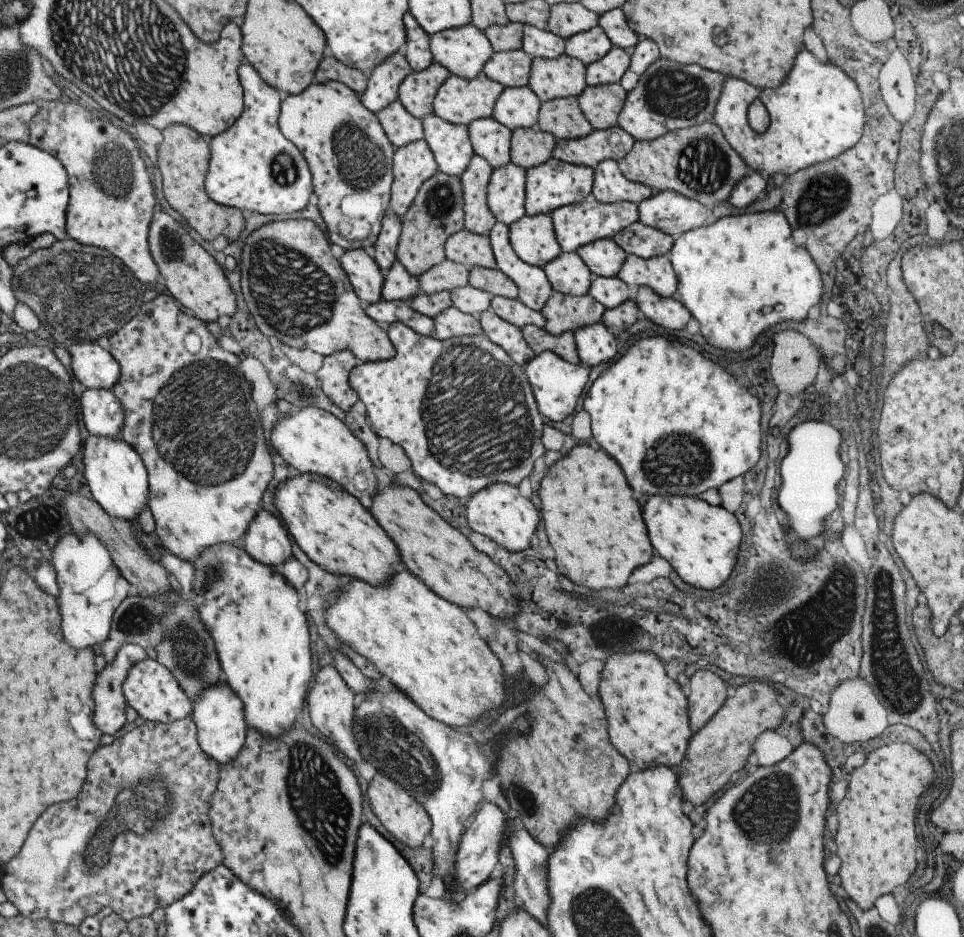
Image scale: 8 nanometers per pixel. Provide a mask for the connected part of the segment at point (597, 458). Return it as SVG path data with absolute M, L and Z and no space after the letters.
M589 444L574 446L568 456L558 460L543 474L538 494L542 500L542 518L546 532L552 548L556 550L558 570L572 582L584 584L592 590L622 588L638 566L652 560L652 544L648 540L640 506L632 496L632 488L628 486L624 472L604 450L594 450Z

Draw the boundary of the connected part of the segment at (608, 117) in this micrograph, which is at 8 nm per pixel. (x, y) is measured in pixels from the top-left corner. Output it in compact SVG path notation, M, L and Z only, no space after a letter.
M620 83L586 86L578 97L580 110L594 129L606 130L617 125L627 90Z

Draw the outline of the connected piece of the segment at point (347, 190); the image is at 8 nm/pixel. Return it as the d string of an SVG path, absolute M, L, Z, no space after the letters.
M313 82L300 94L287 95L283 99L279 127L284 136L297 146L310 166L314 192L318 194L318 208L326 222L328 240L345 251L372 246L380 234L383 218L390 210L393 154L396 149L388 140L377 113L368 110L360 95L343 82Z

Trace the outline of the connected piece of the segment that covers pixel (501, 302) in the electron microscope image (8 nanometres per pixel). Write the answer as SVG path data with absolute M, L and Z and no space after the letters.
M493 295L491 297L491 309L496 312L500 318L520 328L526 325L536 325L538 328L544 329L546 326L546 319L541 311L530 308L519 298L509 299L500 295Z

